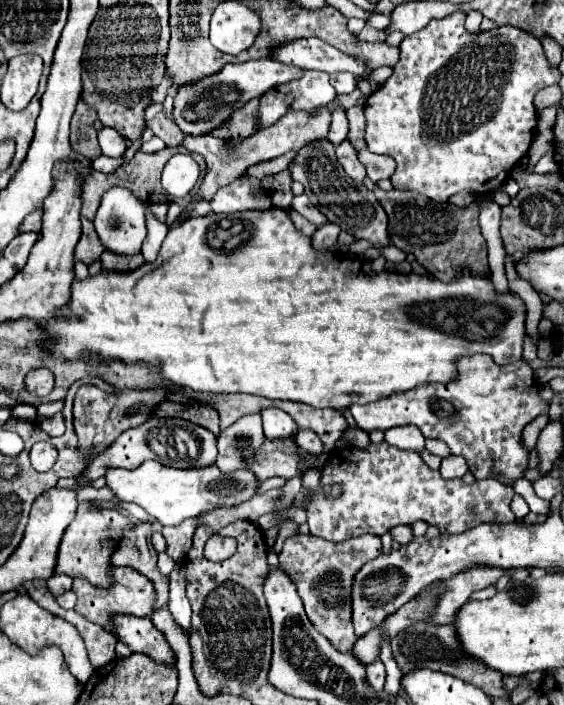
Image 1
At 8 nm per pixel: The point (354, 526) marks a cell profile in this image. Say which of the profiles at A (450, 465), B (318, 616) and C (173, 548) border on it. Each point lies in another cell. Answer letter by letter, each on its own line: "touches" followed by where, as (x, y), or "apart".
A: touches (447, 479)
B: touches (346, 539)
C: apart

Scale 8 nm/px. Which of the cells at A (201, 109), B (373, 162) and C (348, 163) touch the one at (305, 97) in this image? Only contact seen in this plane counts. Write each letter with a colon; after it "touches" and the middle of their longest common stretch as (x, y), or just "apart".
A: touches (284, 83)
B: apart
C: apart

